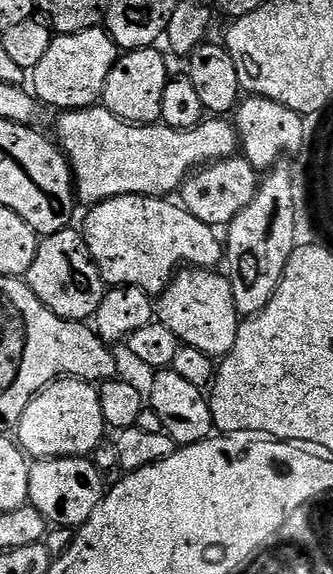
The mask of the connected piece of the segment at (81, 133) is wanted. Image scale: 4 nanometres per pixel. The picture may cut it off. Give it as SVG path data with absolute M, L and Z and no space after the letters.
M100 104L87 110L70 110L57 118L55 141L72 168L77 199L87 204L127 194L144 194L147 198L175 195L189 174L201 166L237 157L240 144L235 125L224 116L205 117L189 130L124 122Z

